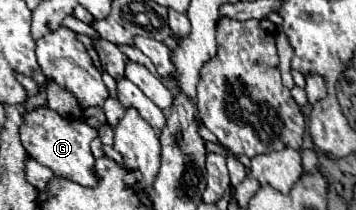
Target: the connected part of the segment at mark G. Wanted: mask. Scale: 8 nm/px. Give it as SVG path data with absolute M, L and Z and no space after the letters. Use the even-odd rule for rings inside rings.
M34 109L32 113L24 115L24 123L20 127L20 141L34 161L50 167L54 175L70 179L82 187L94 187L98 183L98 179L92 173L94 155L90 151L90 141L96 135L98 131L88 127L84 121L60 117L56 111L50 109Z

